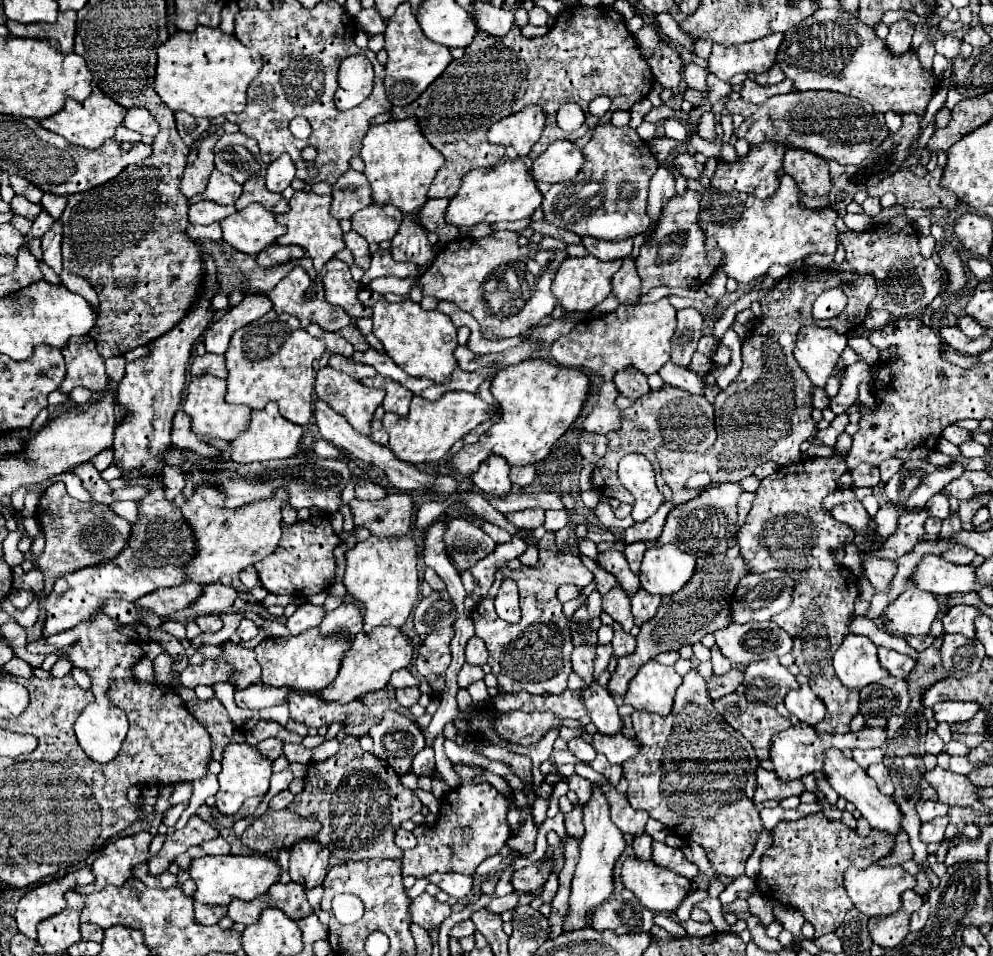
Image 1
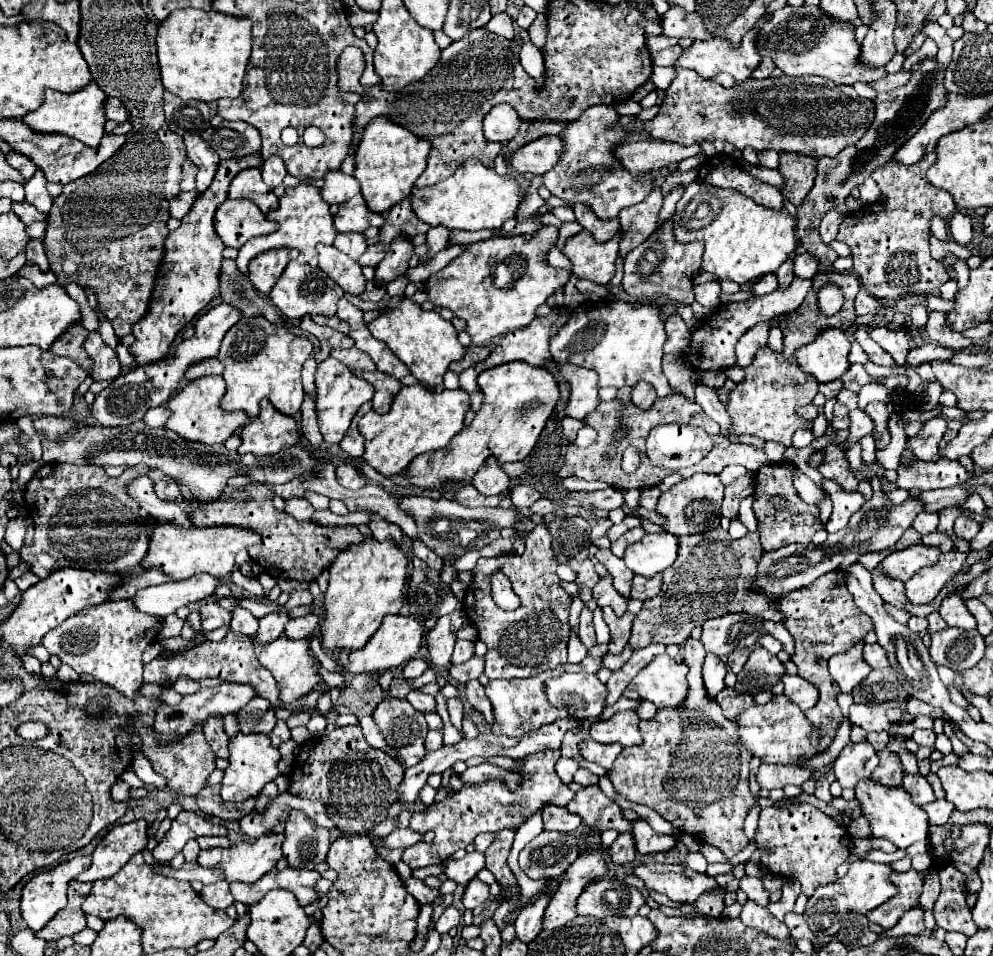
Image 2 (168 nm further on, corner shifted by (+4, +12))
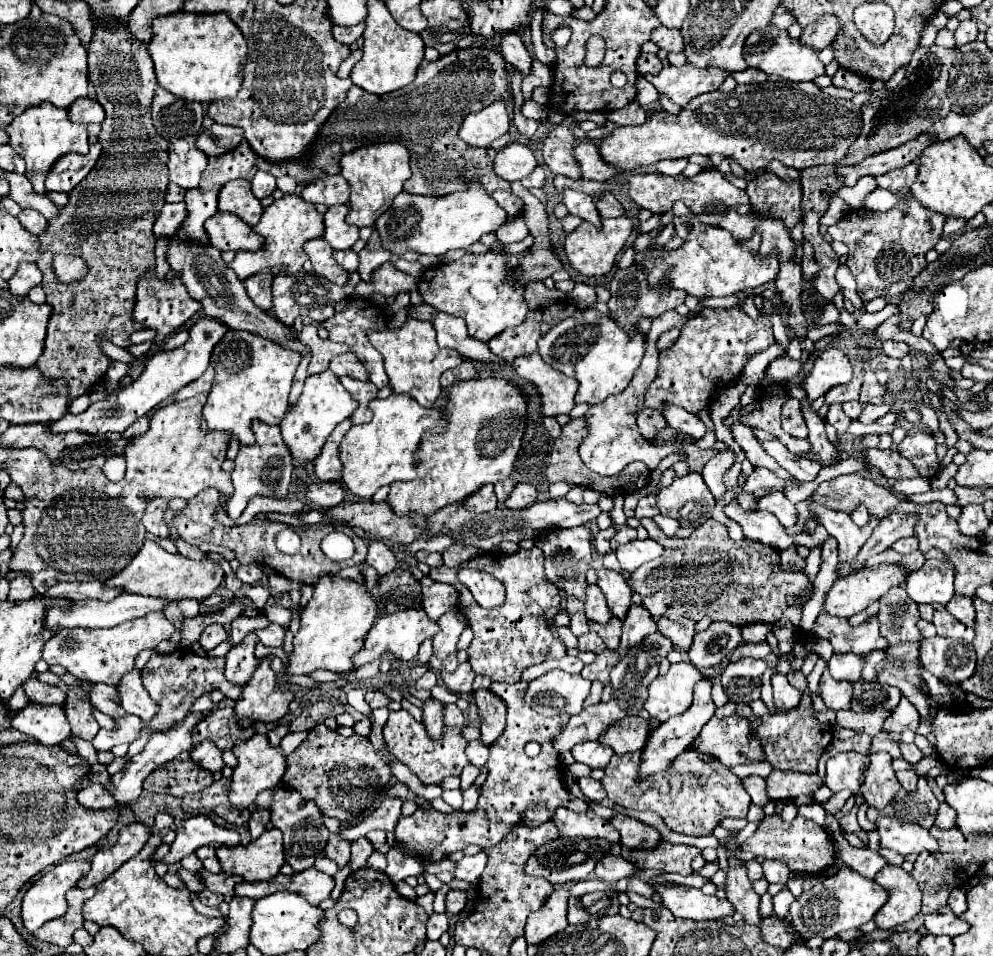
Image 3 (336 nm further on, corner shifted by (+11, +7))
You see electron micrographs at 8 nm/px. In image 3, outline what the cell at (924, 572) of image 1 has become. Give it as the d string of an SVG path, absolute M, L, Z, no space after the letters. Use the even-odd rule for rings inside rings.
M879 565L875 569L861 569L855 575L839 577L829 589L823 611L835 617L851 617L867 609L873 601L883 597L891 587L905 581L905 571L899 565Z

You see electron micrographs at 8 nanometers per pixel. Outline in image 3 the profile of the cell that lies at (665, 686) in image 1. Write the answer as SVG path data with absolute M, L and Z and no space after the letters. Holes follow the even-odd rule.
M675 663L669 673L653 679L649 685L649 697L645 711L659 721L667 721L673 715L681 715L691 707L693 687L703 679L703 673L691 663Z

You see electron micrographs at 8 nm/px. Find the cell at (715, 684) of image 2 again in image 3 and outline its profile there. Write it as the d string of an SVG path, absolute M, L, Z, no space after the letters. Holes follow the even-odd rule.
M709 677L703 679L703 681L699 681L699 683L695 685L693 705L691 705L685 713L663 721L657 729L651 731L649 741L647 741L647 745L645 745L643 753L641 753L641 763L639 763L637 779L643 781L643 779L647 779L647 777L651 777L651 775L655 775L655 773L659 773L659 771L669 769L671 763L673 763L673 759L675 759L679 753L683 753L683 751L687 749L687 745L695 739L695 735L703 729L703 725L713 717L715 705L713 705L713 701L711 701L711 687L713 687L713 681L711 681Z

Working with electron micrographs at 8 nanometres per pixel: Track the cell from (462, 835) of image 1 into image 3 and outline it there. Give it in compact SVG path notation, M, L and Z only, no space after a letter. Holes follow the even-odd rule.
M521 681L513 685L491 685L491 691L507 703L507 727L503 735L491 745L489 777L487 783L480 787L477 809L471 813L455 811L451 815L439 813L435 809L417 809L411 817L401 817L395 827L395 835L409 847L409 855L417 857L423 863L433 863L443 857L449 857L455 851L465 849L467 845L479 845L481 849L493 847L503 841L503 837L511 833L515 825L535 827L547 823L553 819L557 807L567 807L573 811L589 809L585 801L573 797L571 791L563 785L563 763L553 747L553 739L565 729L570 716L559 714L545 717L535 713L529 705L523 703L525 689L527 683ZM529 741L537 741L541 745L541 753L535 759L527 757L523 751Z

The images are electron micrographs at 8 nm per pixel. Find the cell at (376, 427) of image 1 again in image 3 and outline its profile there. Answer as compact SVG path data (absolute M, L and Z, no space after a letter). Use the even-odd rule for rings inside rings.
M345 419L341 425L337 425L337 429L329 435L321 455L313 461L315 465L315 477L319 481L339 481L339 473L341 473L341 461L339 461L339 443L343 439L343 435L349 431L351 427L351 421Z

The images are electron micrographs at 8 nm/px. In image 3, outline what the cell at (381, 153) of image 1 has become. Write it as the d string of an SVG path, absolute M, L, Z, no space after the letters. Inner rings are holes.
M379 143L355 149L343 155L339 165L341 165L341 175L347 179L351 187L347 223L357 227L373 225L375 219L389 209L395 195L403 191L403 181L411 175L409 151L399 143Z

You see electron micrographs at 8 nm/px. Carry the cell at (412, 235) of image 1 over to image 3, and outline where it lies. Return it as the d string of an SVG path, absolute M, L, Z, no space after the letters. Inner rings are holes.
M391 261L383 263L381 269L373 273L373 281L369 283L359 283L355 289L355 297L371 297L373 293L381 293L385 297L395 297L401 291L415 291L417 289L417 279L411 275L405 275L397 271Z

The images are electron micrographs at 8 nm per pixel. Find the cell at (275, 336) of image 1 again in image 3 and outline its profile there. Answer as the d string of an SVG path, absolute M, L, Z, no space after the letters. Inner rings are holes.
M227 331L215 345L211 355L215 369L215 385L203 407L203 417L209 431L225 431L239 441L239 445L253 445L251 421L259 419L267 425L279 425L289 407L289 391L299 353L279 347L277 343L251 335L247 331Z

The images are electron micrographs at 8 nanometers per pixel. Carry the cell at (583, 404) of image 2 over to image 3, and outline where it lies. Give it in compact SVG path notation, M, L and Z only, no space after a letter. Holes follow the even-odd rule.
M539 353L517 357L511 367L521 379L537 387L543 415L557 417L561 413L569 413L575 407L573 397L577 391L577 381L555 371L541 359Z

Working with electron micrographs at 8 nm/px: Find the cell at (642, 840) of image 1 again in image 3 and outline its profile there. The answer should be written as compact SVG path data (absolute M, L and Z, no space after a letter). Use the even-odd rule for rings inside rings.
M611 855L603 857L595 865L597 879L601 879L605 883L615 883L619 879L629 879L629 877L635 875L635 871L637 871L637 867L631 861L627 861L623 857L611 857Z

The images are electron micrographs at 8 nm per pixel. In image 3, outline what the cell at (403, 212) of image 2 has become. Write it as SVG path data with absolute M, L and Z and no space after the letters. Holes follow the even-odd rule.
M373 233L365 245L365 249L359 253L359 275L363 281L371 281L371 273L379 269L385 261L391 259L391 253L381 249L379 245L379 235Z

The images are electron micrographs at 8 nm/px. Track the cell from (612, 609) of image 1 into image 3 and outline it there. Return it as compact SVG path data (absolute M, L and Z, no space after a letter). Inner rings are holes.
M597 585L587 587L585 615L587 615L587 619L597 621L597 623L607 623L613 617L609 607L607 607L607 601L605 601L605 597L603 597L603 593L601 593L601 589Z

